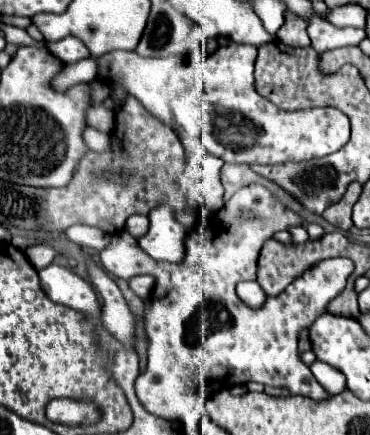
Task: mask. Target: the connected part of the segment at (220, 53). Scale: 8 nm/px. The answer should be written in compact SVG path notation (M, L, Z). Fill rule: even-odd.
M218 37L218 47L206 57L206 79L204 93L200 97L200 115L194 119L194 127L202 135L202 145L224 163L284 163L284 161L306 161L330 155L338 151L350 137L350 123L344 113L334 107L314 107L302 111L282 111L268 99L260 97L254 89L254 61L256 47L230 41L230 37Z

